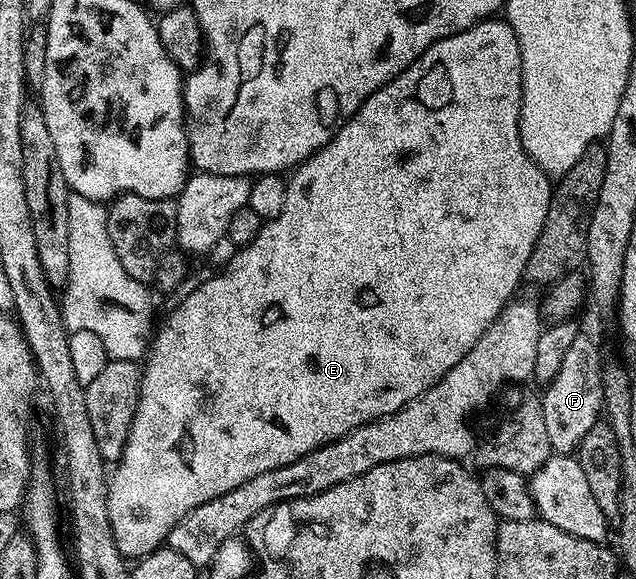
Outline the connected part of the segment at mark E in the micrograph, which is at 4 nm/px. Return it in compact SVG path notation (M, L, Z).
M505 19L479 21L473 27L461 31L457 35L442 37L437 43L429 46L408 69L401 71L396 77L391 78L387 84L381 86L373 95L369 95L361 108L335 132L330 143L325 148L317 150L308 161L303 162L290 174L287 181L287 194L285 195L285 211L281 211L281 215L277 215L277 219L263 224L257 239L253 239L253 243L236 248L230 261L218 270L219 274L216 277L201 282L168 315L167 326L160 333L158 330L150 342L149 352L146 354L145 364L141 369L143 374L141 391L139 392L137 411L133 415L133 423L129 427L129 439L125 443L125 451L120 455L113 472L110 474L107 486L109 523L113 527L113 539L117 541L117 547L123 552L124 558L142 559L148 553L160 548L166 542L167 535L172 527L189 511L193 511L193 507L201 507L201 503L217 499L221 495L225 495L225 491L233 491L237 487L241 487L241 483L245 483L249 479L257 479L257 475L265 475L269 471L285 467L289 463L312 453L314 449L321 448L322 445L332 445L337 439L349 435L365 423L376 421L385 415L393 415L398 409L405 407L410 401L417 400L422 393L433 388L449 370L457 367L457 363L461 363L461 359L465 359L465 355L469 355L469 351L473 351L477 339L481 339L481 335L485 335L488 327L499 318L501 311L516 296L515 288L521 285L523 281L523 272L529 263L529 255L541 235L541 227L545 227L545 215L549 215L549 203L551 202L553 188L552 178L548 177L545 171L541 171L541 167L537 167L537 163L533 163L533 159L527 154L519 138L519 116L521 115L522 98L521 51L517 43L517 35L509 22Z

